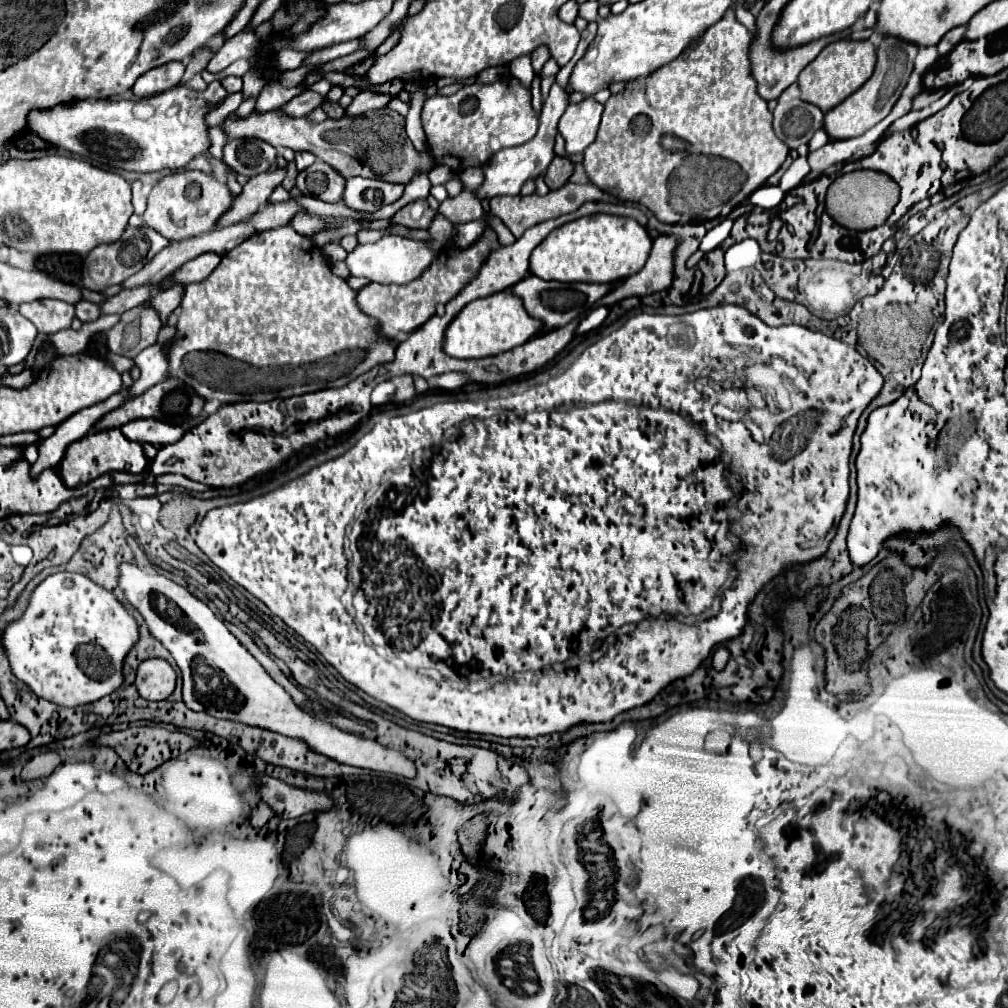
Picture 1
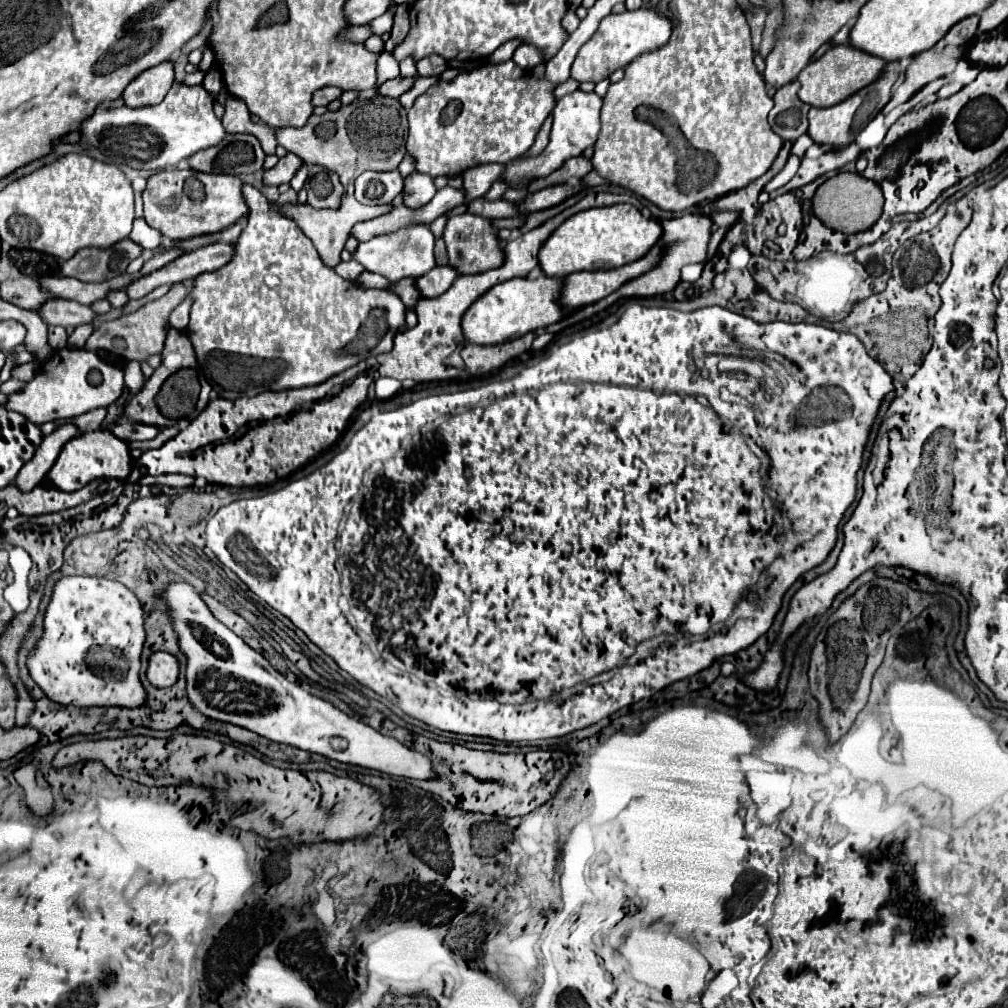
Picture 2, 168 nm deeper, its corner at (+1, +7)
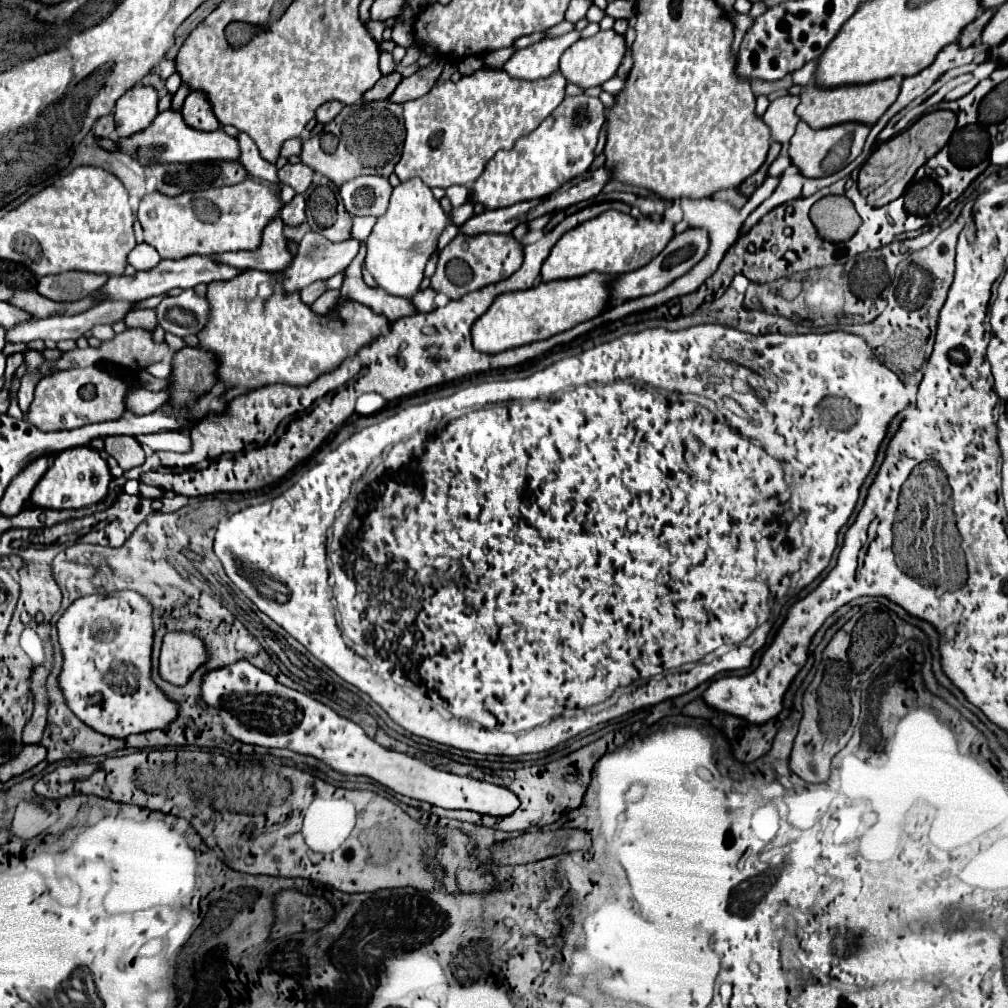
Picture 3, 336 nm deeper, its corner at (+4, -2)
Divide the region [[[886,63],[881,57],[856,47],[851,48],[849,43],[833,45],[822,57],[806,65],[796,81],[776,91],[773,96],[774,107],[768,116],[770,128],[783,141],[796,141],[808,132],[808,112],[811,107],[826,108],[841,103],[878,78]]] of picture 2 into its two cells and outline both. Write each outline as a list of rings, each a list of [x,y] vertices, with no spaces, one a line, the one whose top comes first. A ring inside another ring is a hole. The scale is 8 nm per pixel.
[[[849,43],[836,44],[830,47],[822,57],[812,61],[798,75],[800,82],[798,97],[811,107],[826,108],[841,103],[856,91],[867,87],[870,82],[878,78],[887,63],[881,57],[870,55],[856,47],[851,48]]]
[[[792,81],[776,91],[773,96],[774,107],[768,116],[770,128],[783,141],[794,142],[808,132],[808,112],[811,105],[798,97],[800,82]]]

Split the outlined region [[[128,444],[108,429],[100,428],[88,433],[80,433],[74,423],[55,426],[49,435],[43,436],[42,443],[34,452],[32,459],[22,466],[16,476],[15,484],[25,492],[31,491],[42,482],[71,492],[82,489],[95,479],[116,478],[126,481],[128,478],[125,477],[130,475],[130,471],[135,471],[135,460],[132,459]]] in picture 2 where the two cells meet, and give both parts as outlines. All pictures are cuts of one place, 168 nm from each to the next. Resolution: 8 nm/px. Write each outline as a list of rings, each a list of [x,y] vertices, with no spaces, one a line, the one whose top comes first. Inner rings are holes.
[[[64,423],[55,426],[49,435],[43,436],[42,443],[39,445],[34,456],[27,461],[18,472],[15,484],[21,491],[31,491],[36,485],[46,482],[47,474],[54,462],[60,455],[62,447],[70,439],[79,435],[79,429],[74,423]]]
[[[97,429],[90,432],[79,433],[62,447],[60,455],[56,458],[54,466],[47,474],[46,483],[57,486],[58,489],[71,492],[82,489],[92,480],[106,480],[116,478],[126,481],[125,477],[130,475],[130,471],[135,471],[134,463],[130,454],[131,450],[126,441],[114,435],[108,429]]]

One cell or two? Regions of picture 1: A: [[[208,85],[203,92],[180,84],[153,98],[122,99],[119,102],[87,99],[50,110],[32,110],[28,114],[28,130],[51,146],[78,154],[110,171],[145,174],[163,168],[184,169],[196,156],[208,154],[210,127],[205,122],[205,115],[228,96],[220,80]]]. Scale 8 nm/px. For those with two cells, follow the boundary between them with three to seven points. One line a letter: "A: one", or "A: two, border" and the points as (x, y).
A: one

